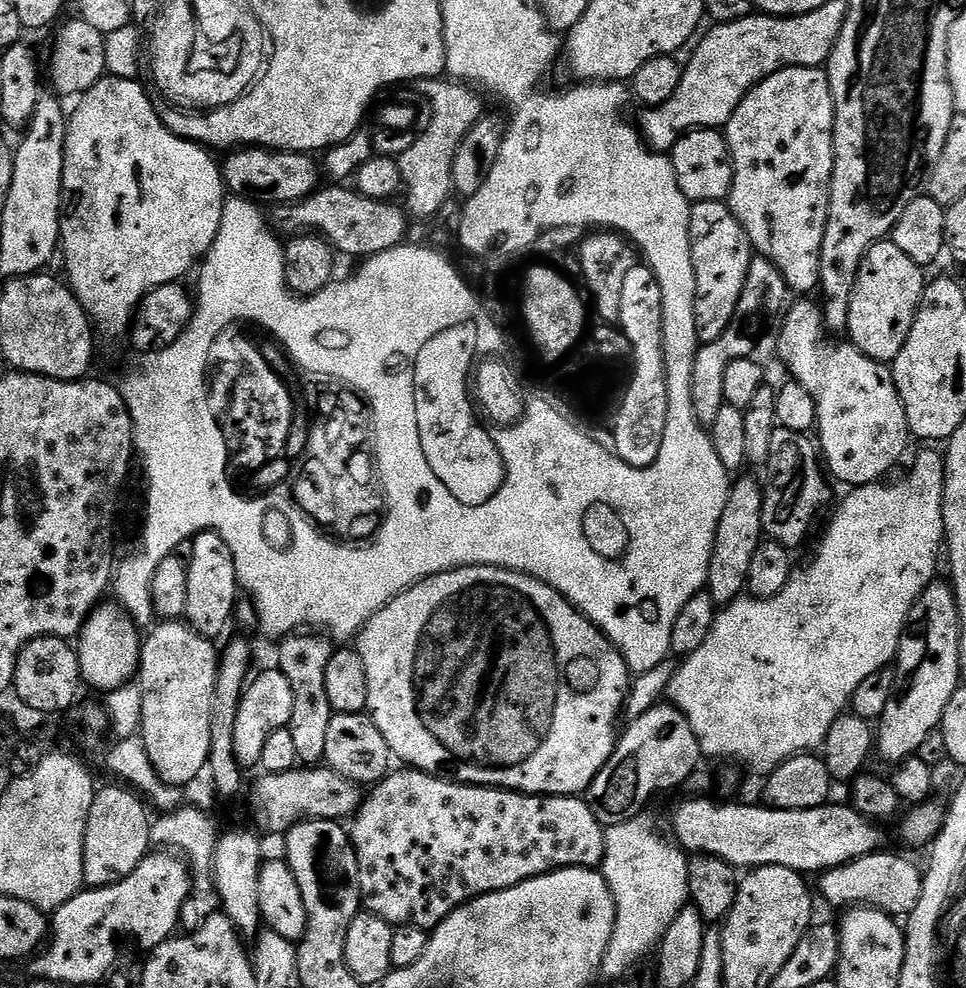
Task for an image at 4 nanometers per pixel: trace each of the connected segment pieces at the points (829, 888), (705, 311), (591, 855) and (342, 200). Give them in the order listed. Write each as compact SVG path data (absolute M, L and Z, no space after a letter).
M881 850L844 864L841 868L828 869L819 877L820 892L826 903L833 904L839 910L849 906L867 906L877 908L879 912L885 912L893 918L907 918L918 906L924 875L921 866L919 868L911 864L906 857Z
M697 200L691 205L691 209L688 237L692 247L694 278L696 279L696 339L700 344L709 344L728 329L729 322L734 318L734 310L738 306L738 298L746 282L746 270L752 261L754 249L752 243L748 241L746 230L742 230L738 218L725 201Z
M407 766L401 767L401 772L396 772L397 770L389 771L388 775L380 781L379 784L375 785L371 789L372 792L363 797L360 808L357 810L354 819L350 824L350 839L352 841L352 846L356 850L356 857L358 858L358 866L360 867L360 898L363 907L367 911L372 912L378 918L382 918L386 923L393 926L399 926L402 924L409 924L410 926L418 926L425 930L431 930L436 928L442 923L445 918L449 916L451 912L456 911L461 904L468 903L469 900L476 900L479 896L485 896L491 892L501 892L507 888L517 888L523 880L529 880L535 876L545 876L548 872L554 872L558 868L591 868L593 870L599 869L604 862L604 833L606 831L605 825L598 822L598 818L590 810L590 806L583 799L577 798L576 796L534 796L531 794L525 794L522 792L509 792L503 788L478 788L475 784L453 782L451 780L445 780L441 777L433 775L430 772L417 772L415 768L410 768Z
M344 186L328 187L332 188L321 187L296 204L273 207L272 216L270 212L271 227L288 238L308 233L323 236L341 257L377 256L405 243L409 217L403 207L395 208L395 203L371 200L355 190L347 192Z

